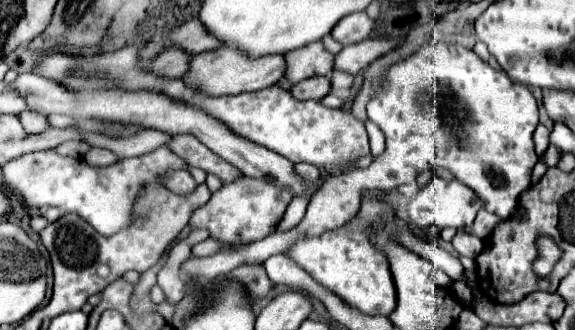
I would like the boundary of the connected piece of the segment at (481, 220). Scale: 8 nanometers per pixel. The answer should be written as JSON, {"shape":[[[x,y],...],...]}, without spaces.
{"shape":[[[480,210],[478,216],[476,216],[476,220],[474,220],[474,224],[472,224],[472,228],[466,228],[466,232],[472,232],[474,236],[480,236],[480,238],[488,238],[490,232],[494,230],[494,226],[496,226],[500,220],[502,220],[502,218],[494,216],[492,212]]]}

